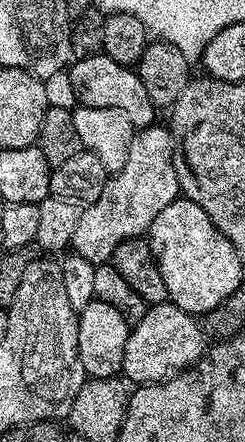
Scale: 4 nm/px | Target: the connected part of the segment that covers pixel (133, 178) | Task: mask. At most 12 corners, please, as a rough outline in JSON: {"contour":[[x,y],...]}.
{"contour":[[133,132],[126,167],[81,208],[70,249],[90,264],[144,237],[181,196],[174,134]]}

